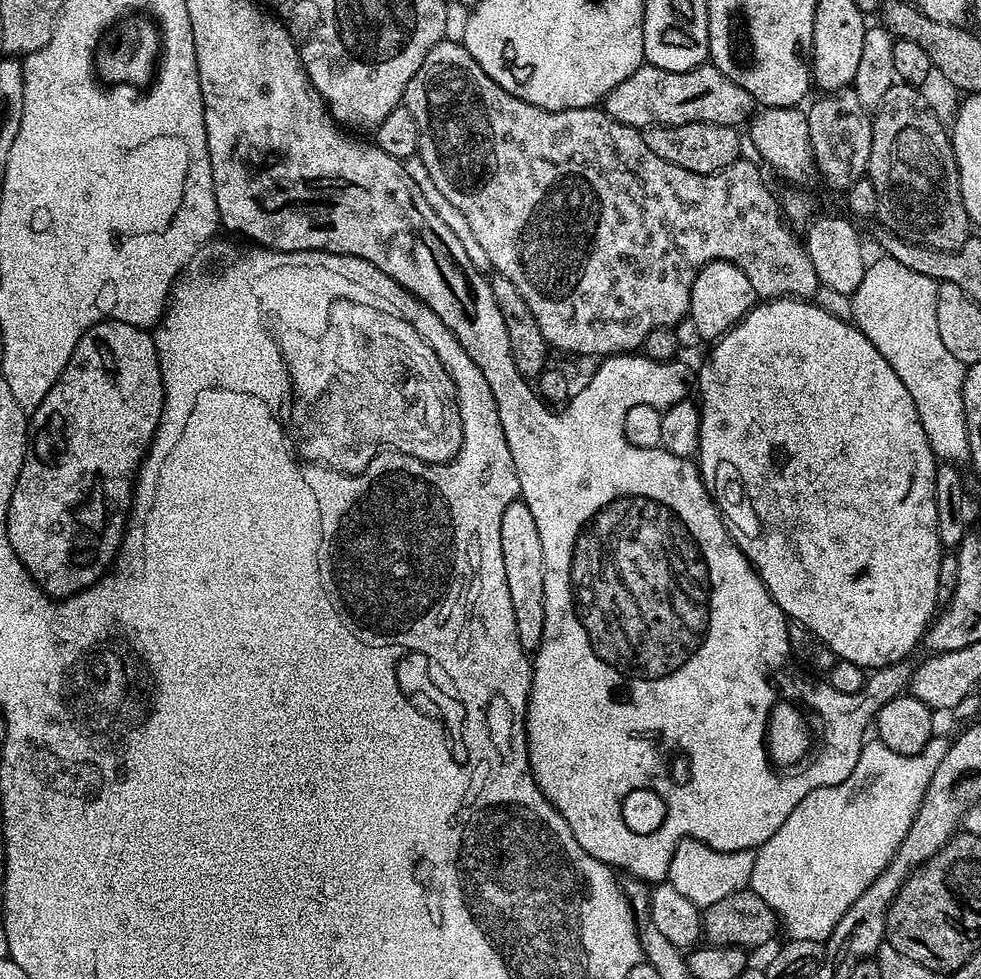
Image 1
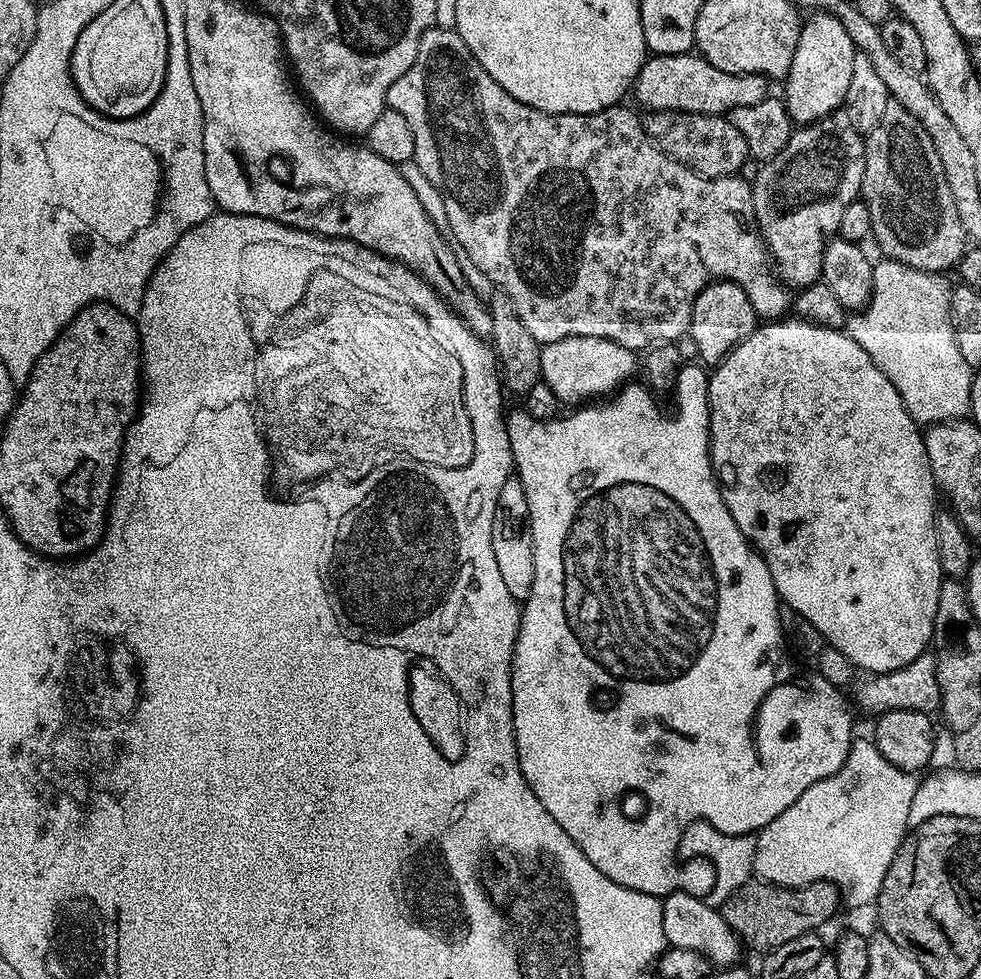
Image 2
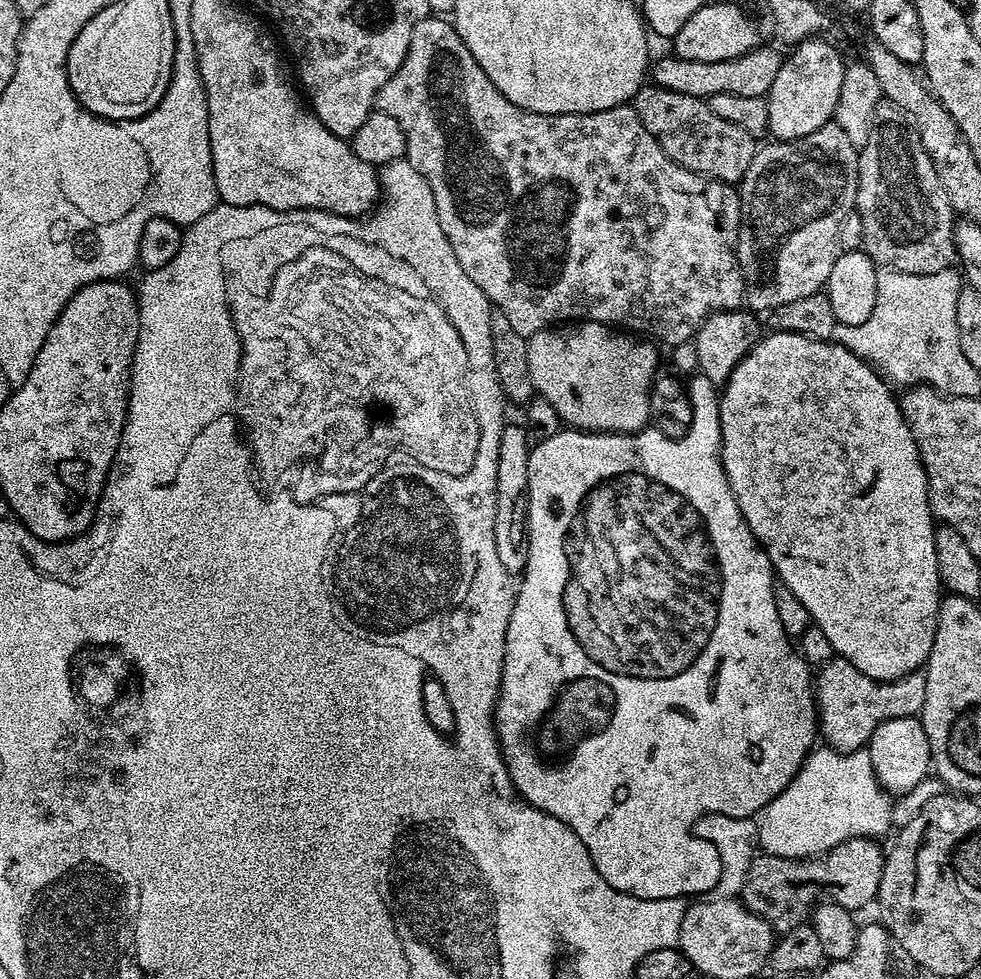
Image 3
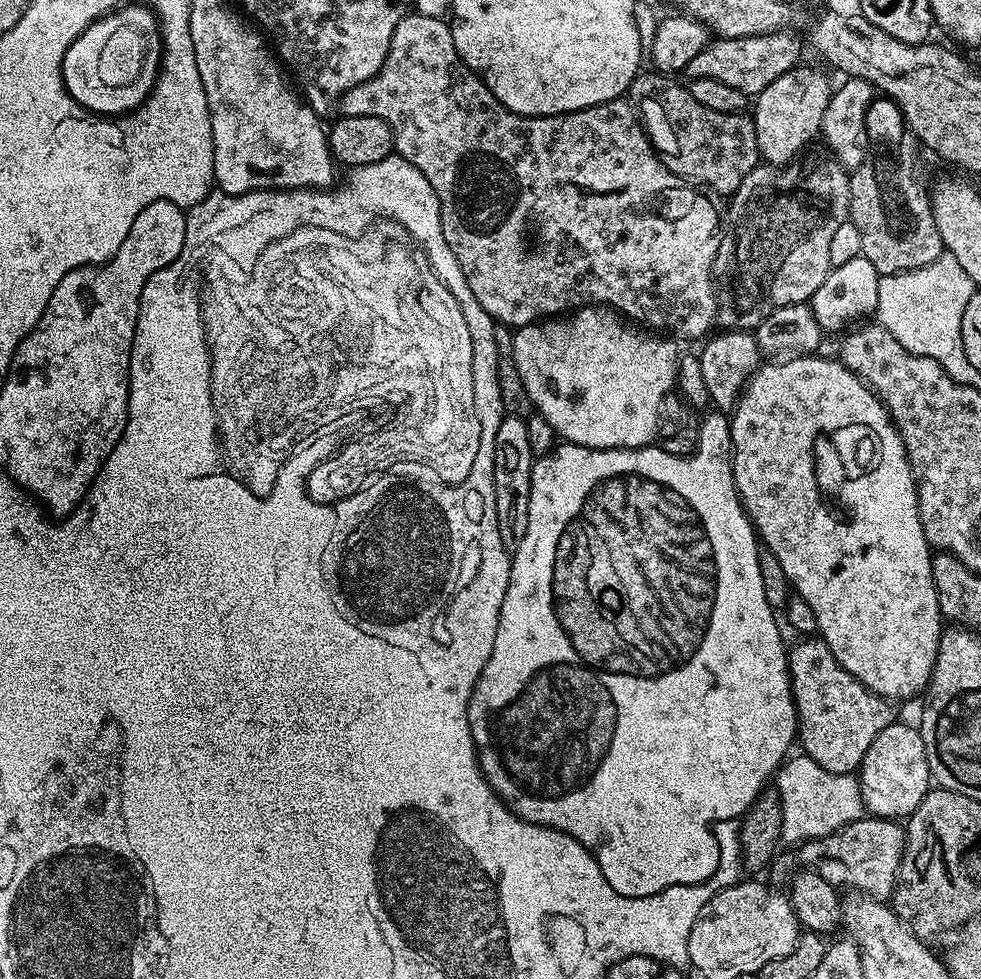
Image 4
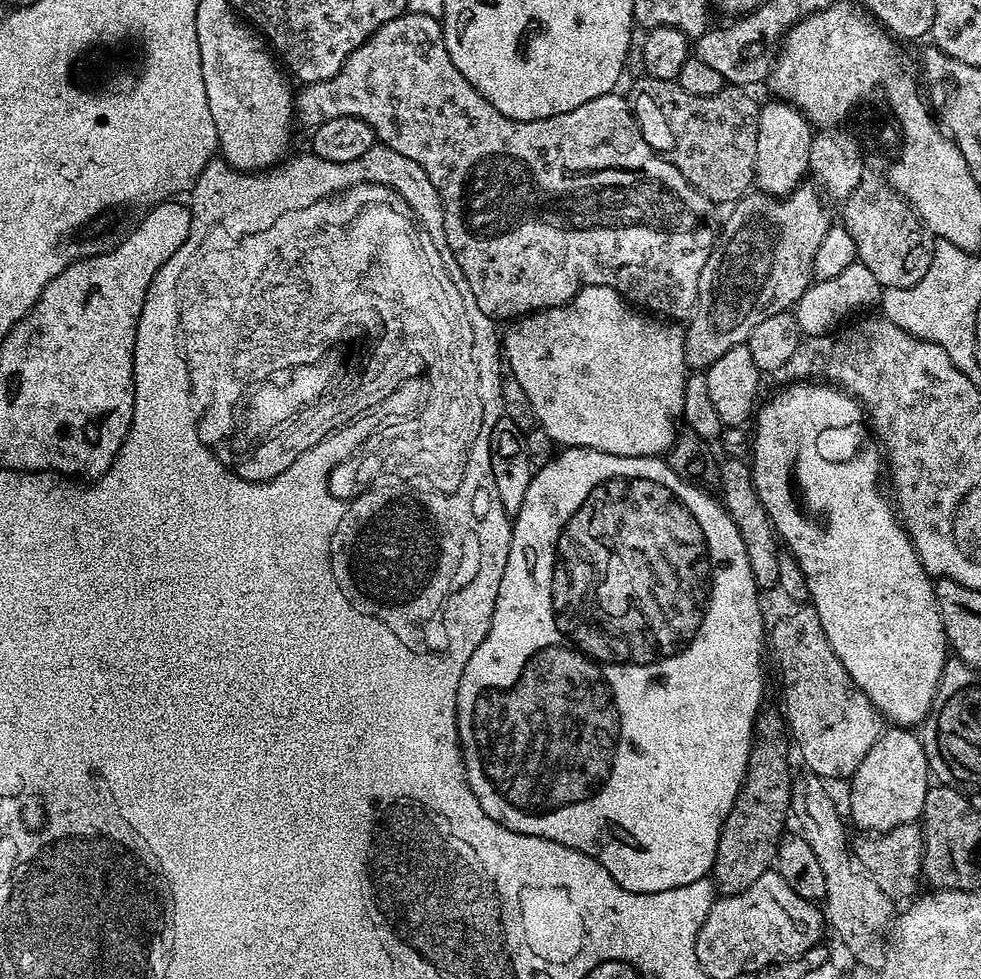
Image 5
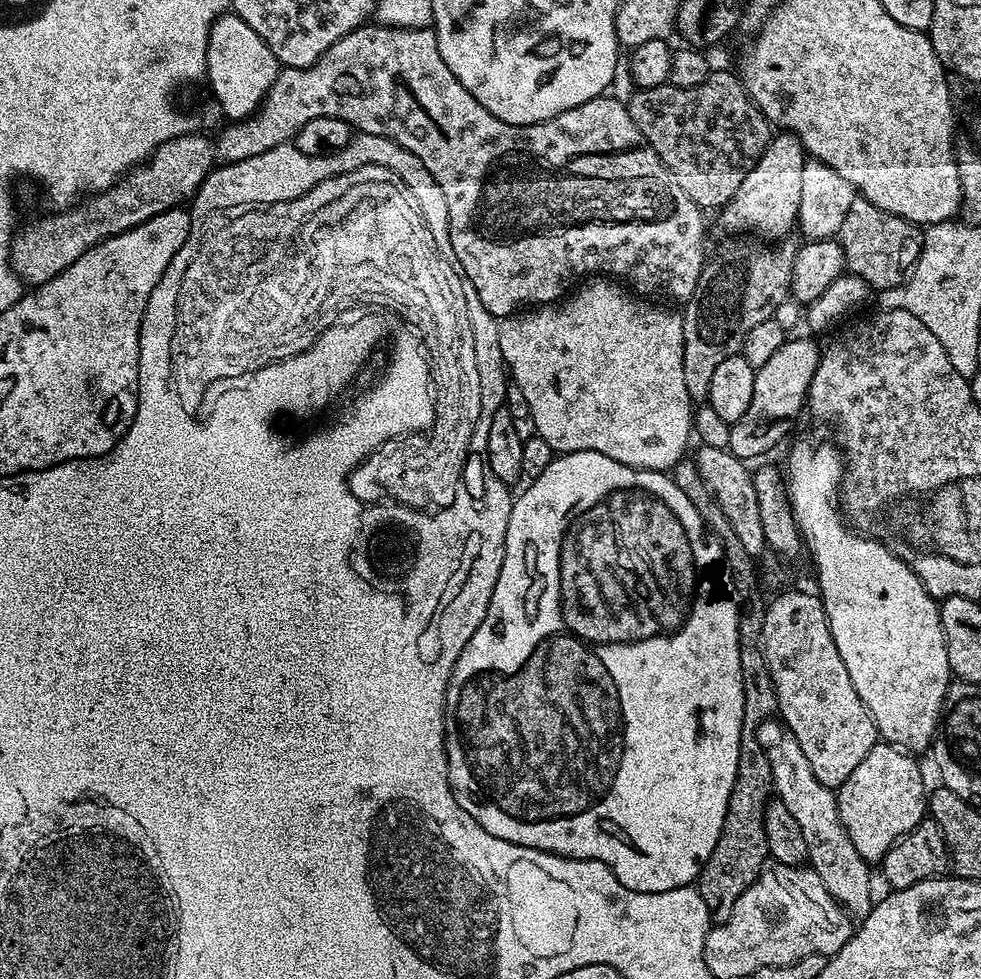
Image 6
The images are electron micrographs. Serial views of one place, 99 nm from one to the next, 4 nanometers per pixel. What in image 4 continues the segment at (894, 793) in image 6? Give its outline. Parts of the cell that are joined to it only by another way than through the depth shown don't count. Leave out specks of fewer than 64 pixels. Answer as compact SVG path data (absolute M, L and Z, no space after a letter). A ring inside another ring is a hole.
M903 722L886 726L874 742L870 742L870 750L866 750L866 758L862 758L858 769L858 779L865 809L871 815L885 818L907 818L912 815L922 802L922 798L930 791L932 771L926 758L926 746L922 742L919 727Z

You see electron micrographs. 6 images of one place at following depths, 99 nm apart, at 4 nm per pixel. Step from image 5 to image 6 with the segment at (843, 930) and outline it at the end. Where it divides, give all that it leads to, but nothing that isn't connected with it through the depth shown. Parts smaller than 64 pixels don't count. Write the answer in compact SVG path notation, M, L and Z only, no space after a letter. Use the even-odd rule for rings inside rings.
M773 718L758 728L758 742L762 742L762 750L766 758L770 758L772 786L775 795L790 810L806 838L808 851L807 863L813 872L822 878L822 886L836 899L845 912L853 918L862 918L872 909L872 876L867 860L854 850L854 842L850 842L850 834L846 834L846 826L842 826L842 818L838 814L836 792L827 788L814 774L814 766L810 766L810 758L798 746L798 738L783 720Z

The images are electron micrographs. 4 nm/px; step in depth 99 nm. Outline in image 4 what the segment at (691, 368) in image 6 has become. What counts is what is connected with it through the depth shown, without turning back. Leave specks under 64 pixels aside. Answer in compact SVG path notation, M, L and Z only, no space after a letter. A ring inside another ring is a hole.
M813 147L811 150L805 151L797 156L792 163L783 166L763 162L757 164L754 170L750 170L750 174L746 174L746 178L742 178L742 186L738 186L738 190L732 193L730 197L732 205L729 208L727 205L726 208L726 223L722 228L718 254L714 258L714 266L712 267L712 283L716 286L715 323L720 324L721 329L755 330L766 317L774 314L774 310L778 310L782 306L803 304L811 301L814 290L818 290L818 286L822 286L822 282L826 282L829 272L832 271L830 242L834 239L834 230L838 230L838 226L842 226L842 222L848 219L848 203L850 202L849 173L841 167L839 160L833 157L827 147L819 147Z

